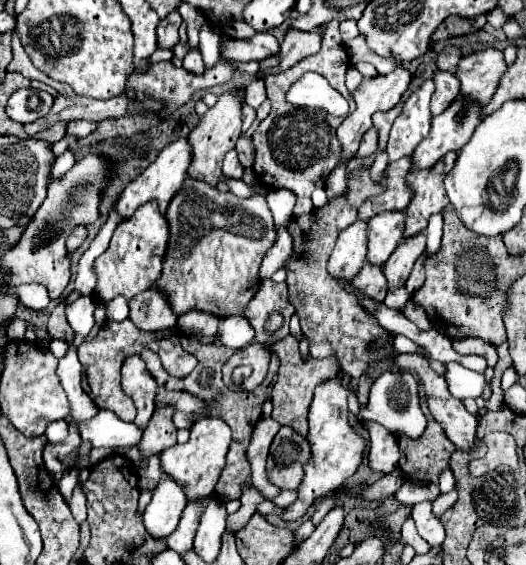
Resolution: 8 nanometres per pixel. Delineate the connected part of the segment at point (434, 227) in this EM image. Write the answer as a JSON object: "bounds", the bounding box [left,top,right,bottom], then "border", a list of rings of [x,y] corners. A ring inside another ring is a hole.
{"bounds":[425,213,443,253],"border":[[[442,213],[431,216],[428,226],[425,229],[427,236],[426,253],[436,253],[441,244],[441,238],[443,234],[443,216]]]}

